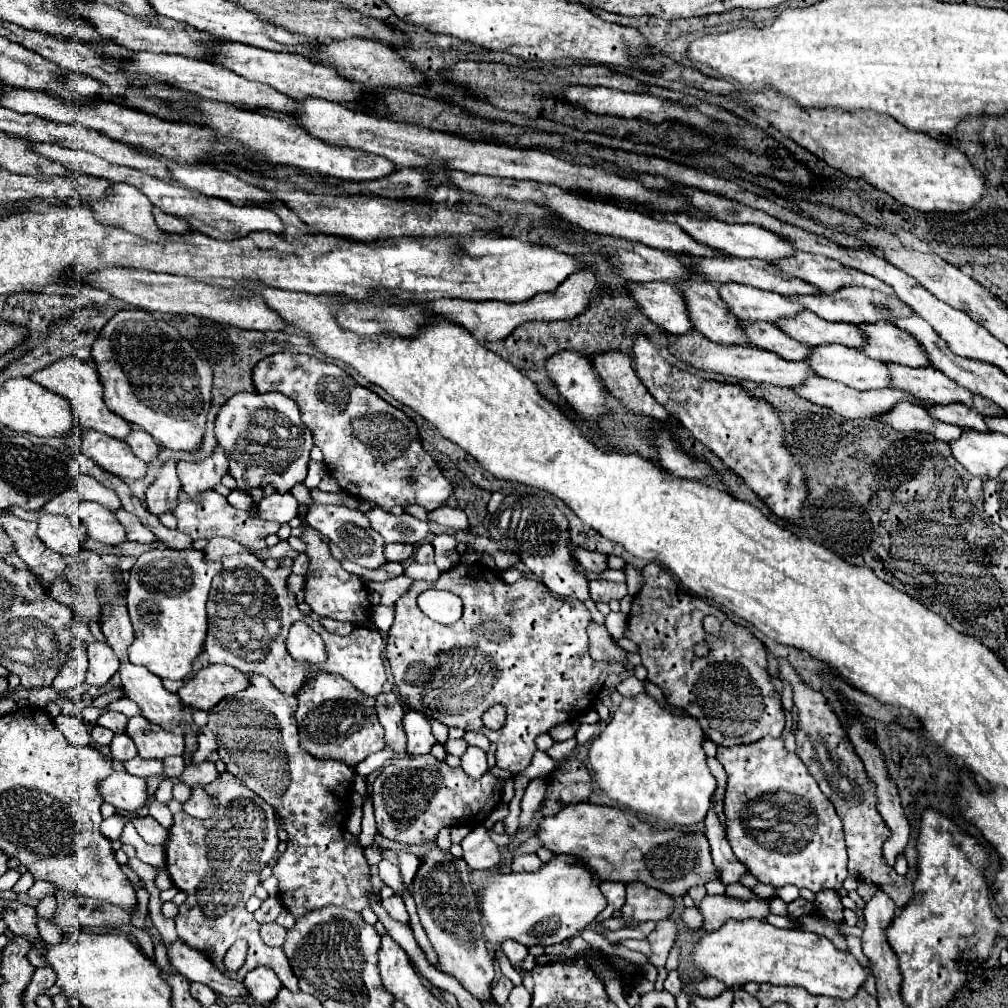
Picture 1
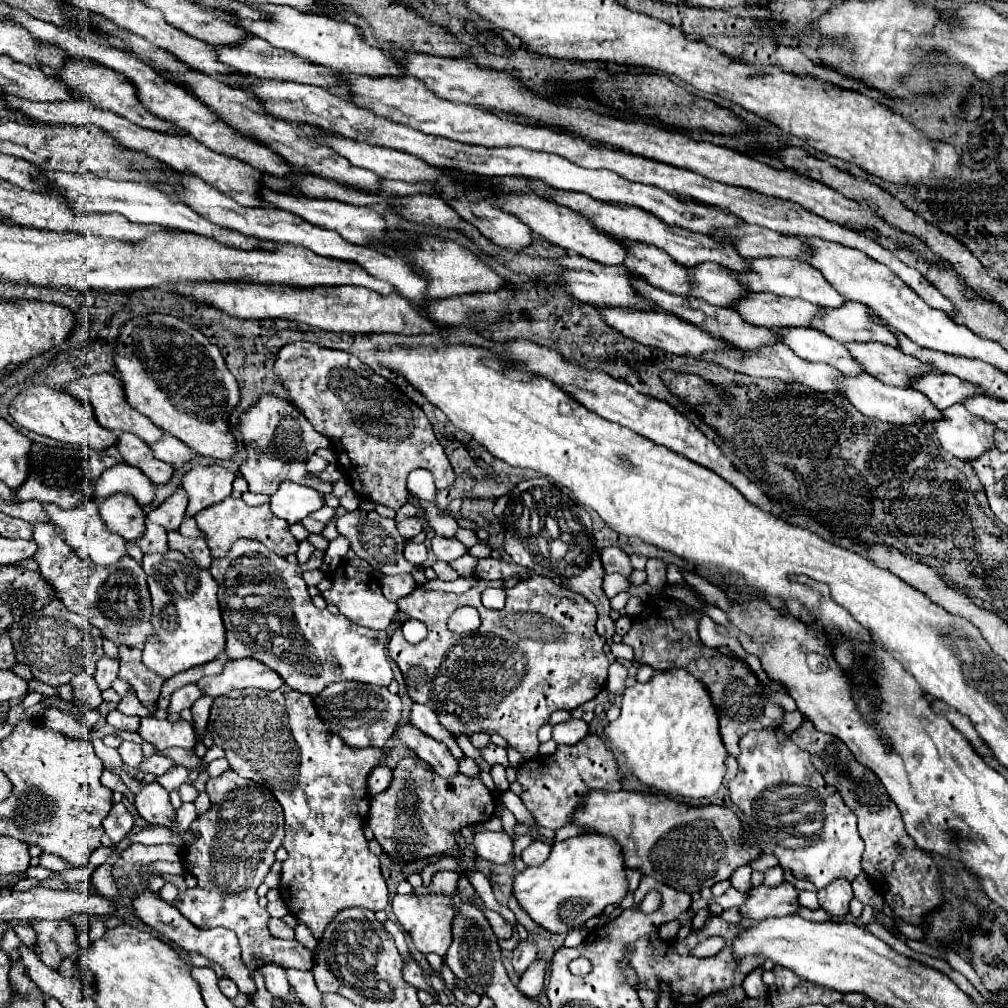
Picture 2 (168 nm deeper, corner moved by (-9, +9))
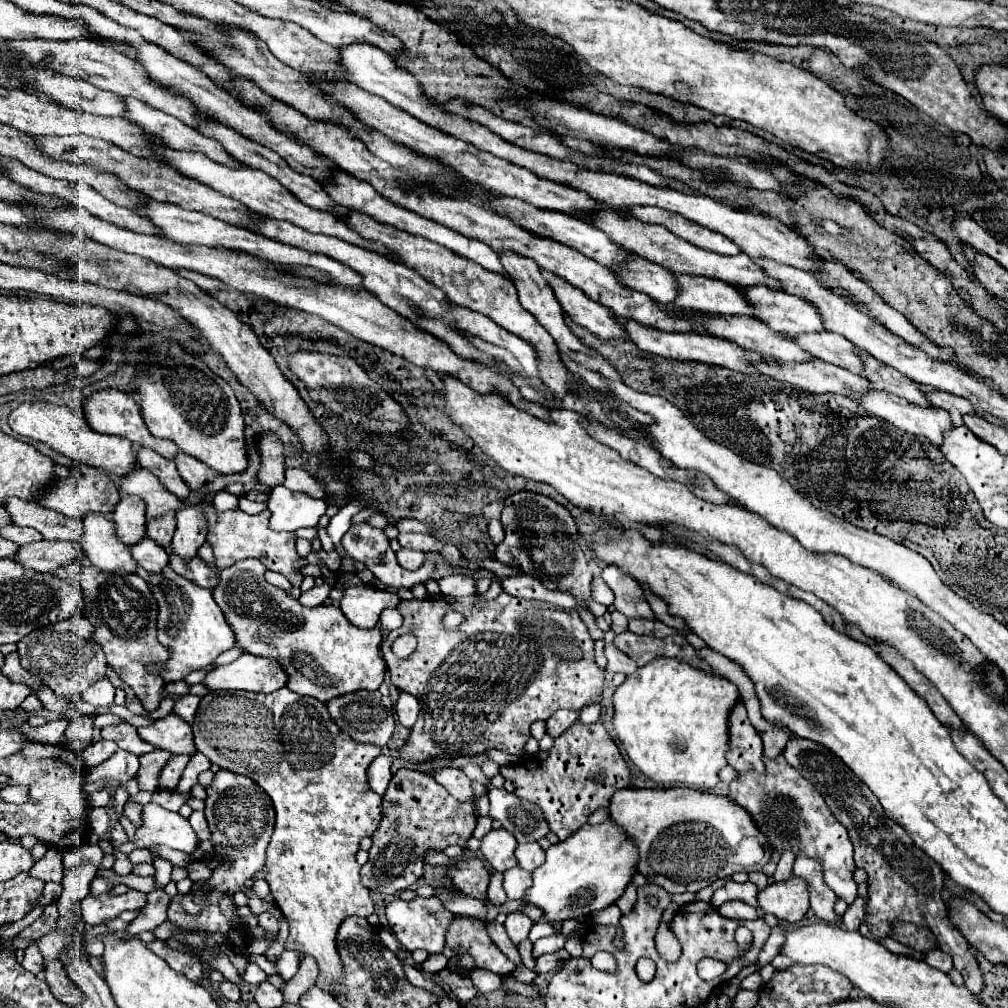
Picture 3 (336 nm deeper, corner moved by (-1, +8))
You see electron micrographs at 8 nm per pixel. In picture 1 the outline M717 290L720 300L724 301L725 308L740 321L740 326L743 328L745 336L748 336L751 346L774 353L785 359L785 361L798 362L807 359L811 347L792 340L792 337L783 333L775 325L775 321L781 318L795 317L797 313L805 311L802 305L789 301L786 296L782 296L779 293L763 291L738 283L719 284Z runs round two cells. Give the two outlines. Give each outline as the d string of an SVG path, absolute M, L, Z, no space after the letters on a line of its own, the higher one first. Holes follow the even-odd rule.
M723 283L717 286L717 290L725 308L739 321L775 323L781 318L795 317L797 313L805 311L802 305L789 301L786 296L748 285Z
M741 320L740 326L753 347L774 353L785 361L804 361L808 357L811 347L792 340L775 323Z

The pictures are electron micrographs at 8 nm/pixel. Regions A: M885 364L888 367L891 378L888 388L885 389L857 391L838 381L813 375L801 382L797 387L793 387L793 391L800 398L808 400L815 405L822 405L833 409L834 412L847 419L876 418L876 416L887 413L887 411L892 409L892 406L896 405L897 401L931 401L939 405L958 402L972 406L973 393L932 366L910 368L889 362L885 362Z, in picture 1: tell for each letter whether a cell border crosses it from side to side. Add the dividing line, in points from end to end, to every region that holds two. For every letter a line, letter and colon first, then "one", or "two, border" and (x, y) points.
A: two, border (888, 388), (901, 389), (914, 400)

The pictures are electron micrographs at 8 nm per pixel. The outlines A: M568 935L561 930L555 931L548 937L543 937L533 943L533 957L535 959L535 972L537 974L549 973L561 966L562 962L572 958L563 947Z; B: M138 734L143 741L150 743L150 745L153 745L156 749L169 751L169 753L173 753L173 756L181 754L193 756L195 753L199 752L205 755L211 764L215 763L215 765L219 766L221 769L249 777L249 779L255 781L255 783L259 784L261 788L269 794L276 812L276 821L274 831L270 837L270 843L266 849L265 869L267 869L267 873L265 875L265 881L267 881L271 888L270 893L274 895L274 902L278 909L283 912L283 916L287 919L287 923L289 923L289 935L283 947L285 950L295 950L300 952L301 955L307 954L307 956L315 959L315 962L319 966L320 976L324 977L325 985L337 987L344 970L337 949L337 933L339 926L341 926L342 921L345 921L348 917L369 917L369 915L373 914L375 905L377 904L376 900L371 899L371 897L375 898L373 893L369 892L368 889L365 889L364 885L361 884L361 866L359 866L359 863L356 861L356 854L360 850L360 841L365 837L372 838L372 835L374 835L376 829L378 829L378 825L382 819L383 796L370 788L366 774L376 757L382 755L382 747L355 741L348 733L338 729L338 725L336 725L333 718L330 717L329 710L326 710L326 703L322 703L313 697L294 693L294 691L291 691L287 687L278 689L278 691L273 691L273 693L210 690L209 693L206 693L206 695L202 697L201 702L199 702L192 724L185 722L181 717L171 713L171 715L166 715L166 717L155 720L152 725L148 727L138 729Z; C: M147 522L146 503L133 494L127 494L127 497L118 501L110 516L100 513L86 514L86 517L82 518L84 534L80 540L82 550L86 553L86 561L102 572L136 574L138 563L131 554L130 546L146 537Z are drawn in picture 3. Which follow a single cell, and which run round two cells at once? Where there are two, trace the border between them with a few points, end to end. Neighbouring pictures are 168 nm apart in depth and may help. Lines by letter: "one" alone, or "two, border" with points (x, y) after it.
A: two, border (562, 948), (541, 954), (535, 960)
B: two, border (191, 724), (193, 744), (198, 751)
C: two, border (110, 515), (116, 536), (129, 546)

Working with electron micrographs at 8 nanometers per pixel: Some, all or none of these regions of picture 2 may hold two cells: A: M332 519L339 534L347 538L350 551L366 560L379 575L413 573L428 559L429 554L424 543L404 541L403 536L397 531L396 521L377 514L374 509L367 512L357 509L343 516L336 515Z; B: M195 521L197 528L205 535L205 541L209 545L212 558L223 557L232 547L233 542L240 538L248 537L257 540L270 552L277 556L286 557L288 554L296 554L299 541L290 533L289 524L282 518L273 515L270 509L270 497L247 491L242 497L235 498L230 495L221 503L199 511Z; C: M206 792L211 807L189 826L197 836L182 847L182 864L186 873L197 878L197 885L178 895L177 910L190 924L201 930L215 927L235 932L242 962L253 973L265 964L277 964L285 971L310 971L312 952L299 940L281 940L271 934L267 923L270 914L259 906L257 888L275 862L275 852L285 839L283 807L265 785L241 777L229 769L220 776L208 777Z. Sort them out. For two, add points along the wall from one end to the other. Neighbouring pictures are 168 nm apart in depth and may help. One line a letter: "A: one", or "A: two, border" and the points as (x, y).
A: two, border (406, 541), (403, 545), (403, 555), (411, 563), (419, 567)
B: two, border (242, 497), (251, 506), (260, 505), (265, 502), (269, 503)
C: one

